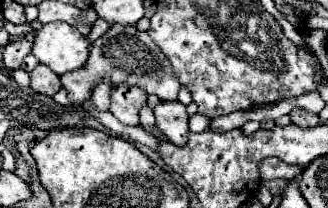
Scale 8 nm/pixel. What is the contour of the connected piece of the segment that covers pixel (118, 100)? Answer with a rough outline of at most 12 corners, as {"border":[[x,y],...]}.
{"border":[[140,85],[110,89],[110,113],[124,125],[140,125],[148,93]]}

